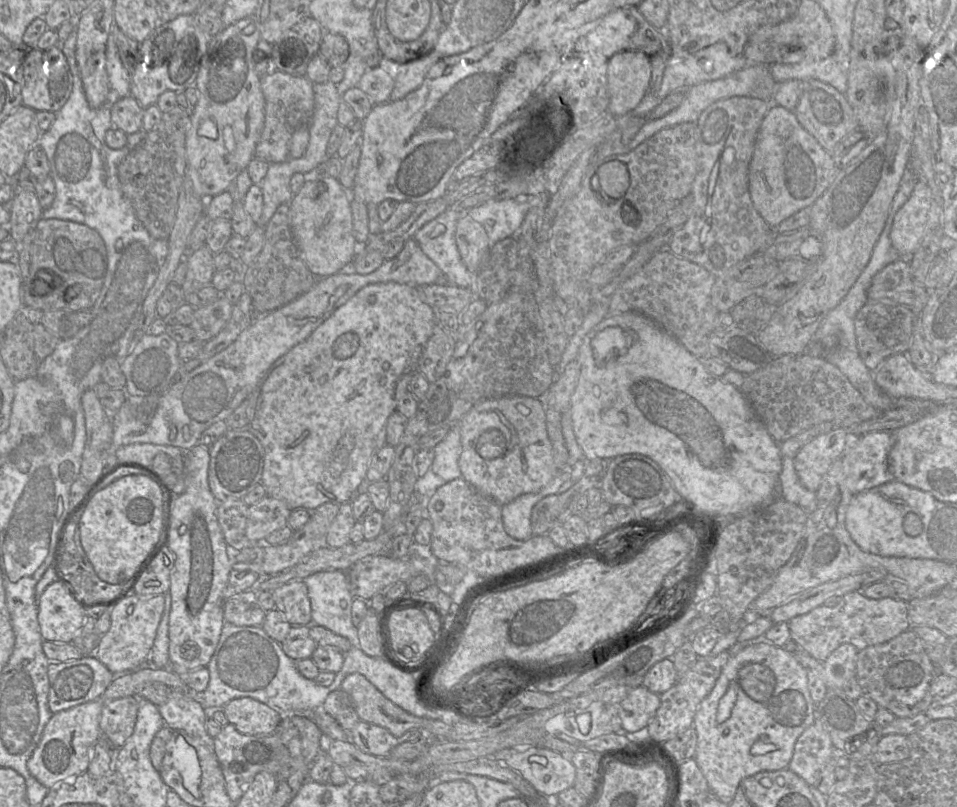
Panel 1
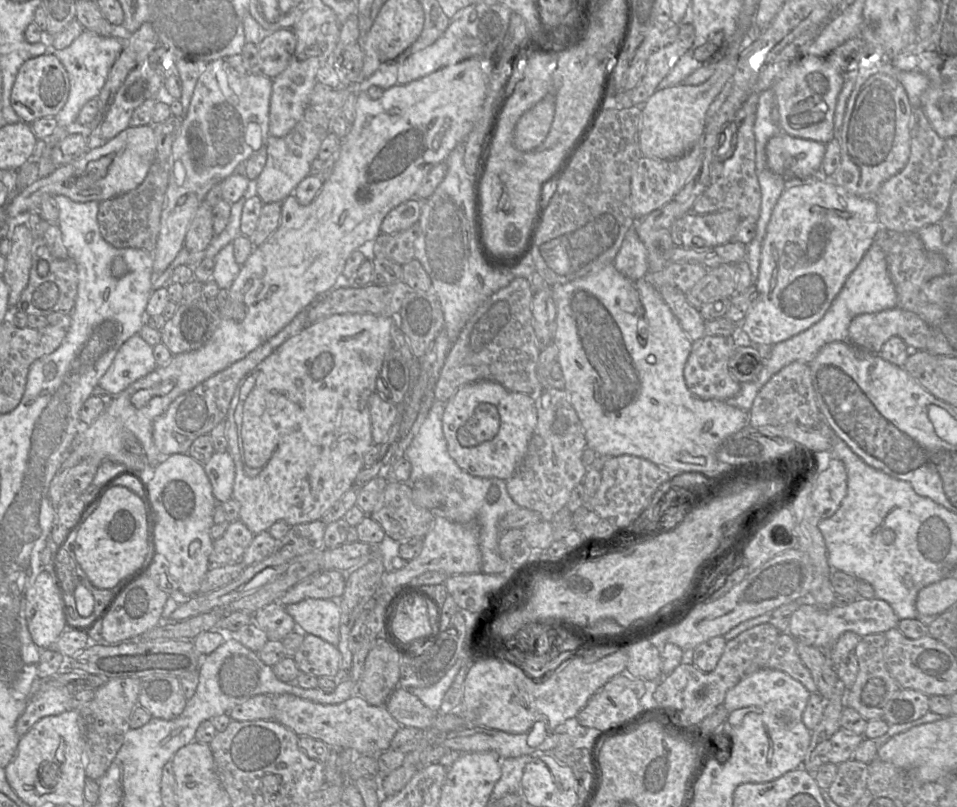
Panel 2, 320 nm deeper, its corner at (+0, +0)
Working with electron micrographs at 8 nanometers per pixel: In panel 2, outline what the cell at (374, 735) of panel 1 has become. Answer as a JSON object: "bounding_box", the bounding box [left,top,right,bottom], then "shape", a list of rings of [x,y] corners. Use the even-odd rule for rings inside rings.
{"bounding_box":[273,694,402,756],"shape":[[[293,694],[273,696],[274,720],[291,729],[298,736],[323,741],[330,748],[351,749],[356,755],[378,756],[390,749],[390,743],[402,727],[385,705],[370,705],[362,696],[354,694],[340,704],[320,704]]]}

